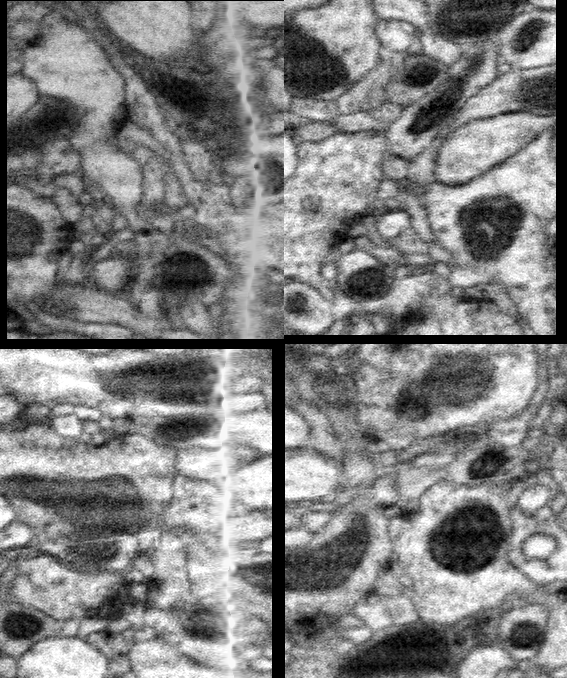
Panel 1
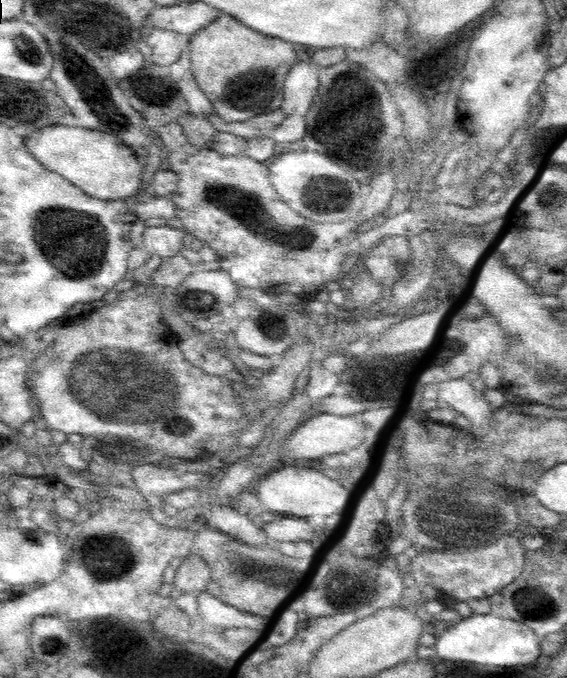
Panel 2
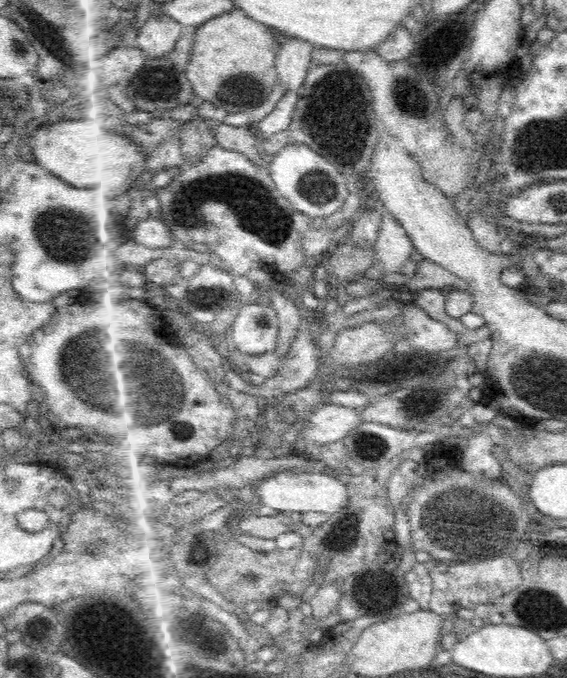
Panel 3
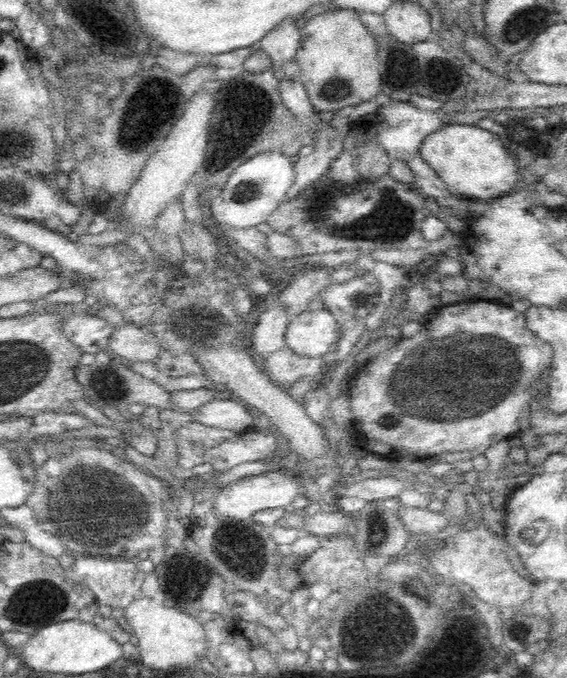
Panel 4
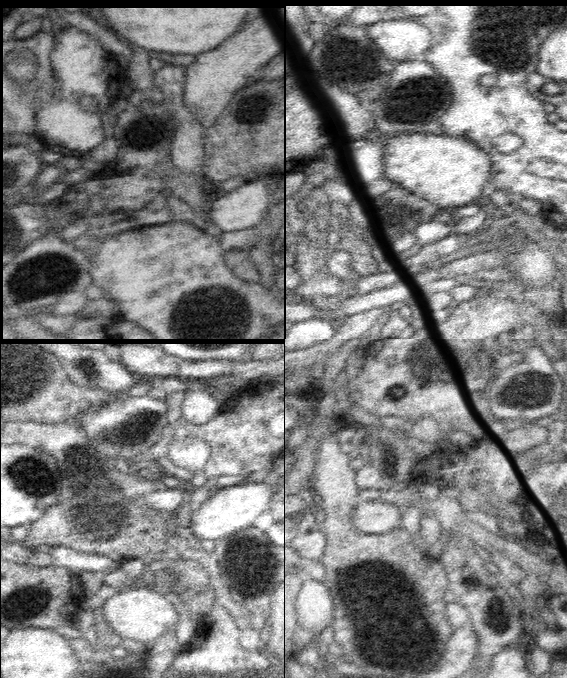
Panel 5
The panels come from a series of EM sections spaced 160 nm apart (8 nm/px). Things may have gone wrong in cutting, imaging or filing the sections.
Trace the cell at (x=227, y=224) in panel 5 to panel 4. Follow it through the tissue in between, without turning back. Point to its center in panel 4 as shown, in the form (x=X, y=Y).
(x=254, y=190)

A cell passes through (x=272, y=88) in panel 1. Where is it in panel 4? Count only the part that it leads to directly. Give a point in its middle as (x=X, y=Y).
(x=283, y=42)

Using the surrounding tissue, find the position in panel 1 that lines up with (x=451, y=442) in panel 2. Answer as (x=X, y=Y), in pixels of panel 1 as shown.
(x=91, y=467)

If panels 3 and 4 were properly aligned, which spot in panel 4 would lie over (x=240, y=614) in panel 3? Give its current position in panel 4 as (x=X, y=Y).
(x=337, y=610)

